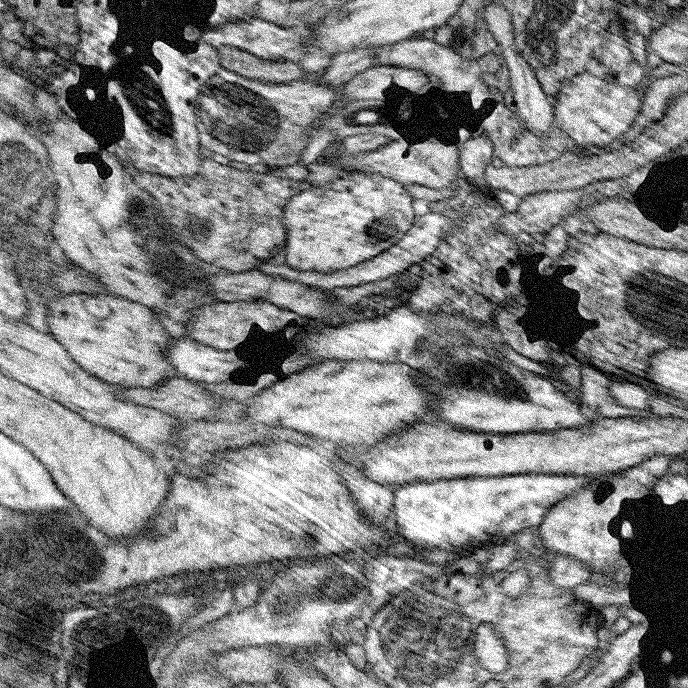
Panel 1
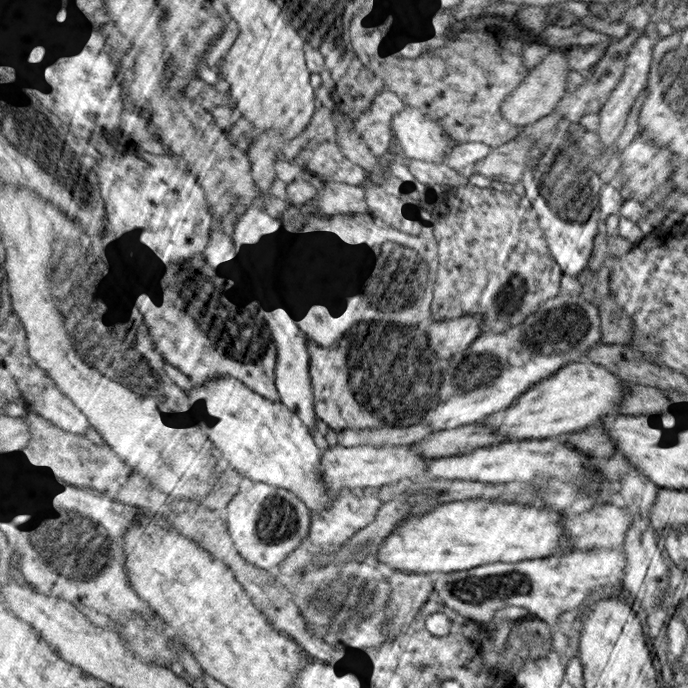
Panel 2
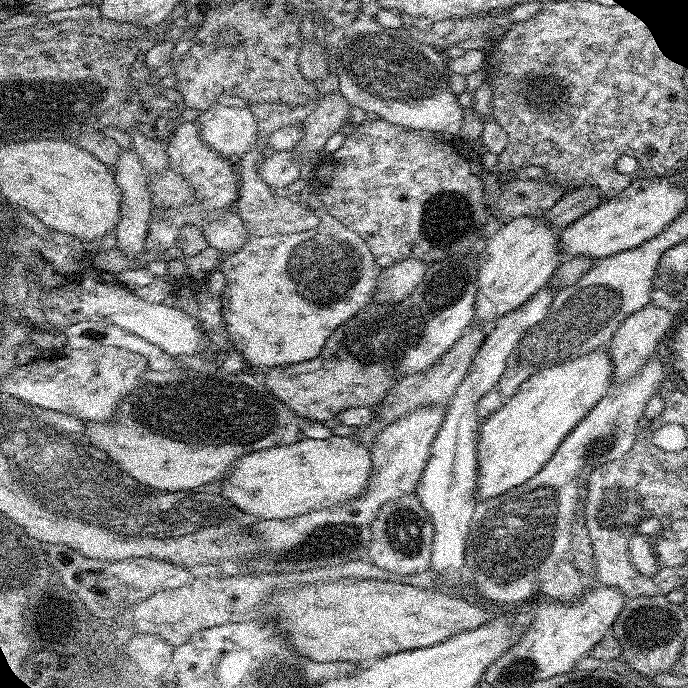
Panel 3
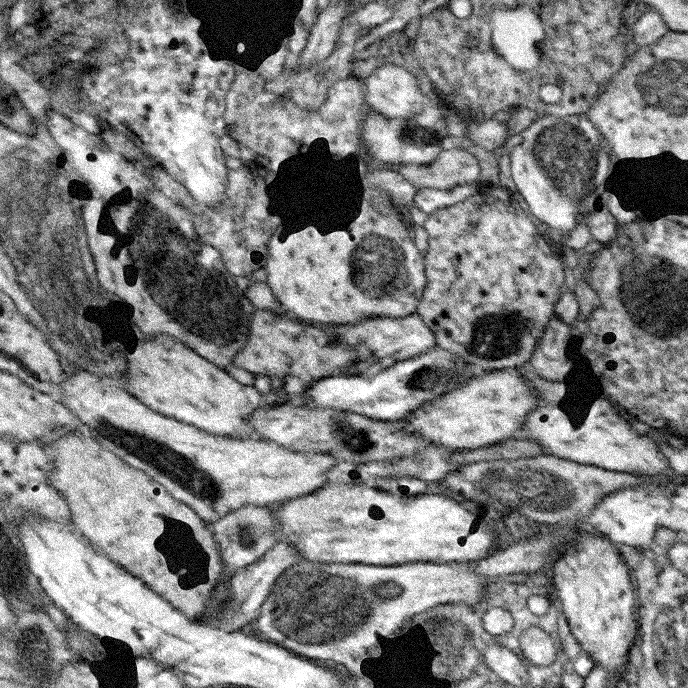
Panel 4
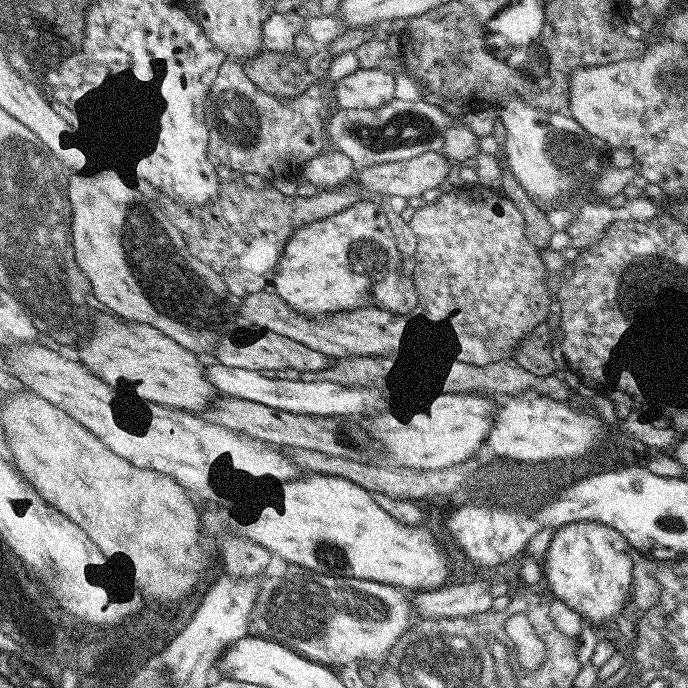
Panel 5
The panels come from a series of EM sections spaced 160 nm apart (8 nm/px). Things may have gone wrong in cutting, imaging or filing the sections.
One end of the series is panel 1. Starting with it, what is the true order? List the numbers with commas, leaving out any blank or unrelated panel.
1, 5, 4, 3, 2

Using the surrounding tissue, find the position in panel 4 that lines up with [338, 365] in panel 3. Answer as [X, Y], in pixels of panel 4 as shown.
[325, 355]

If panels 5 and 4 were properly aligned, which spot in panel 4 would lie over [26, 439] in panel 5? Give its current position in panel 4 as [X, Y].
[34, 450]

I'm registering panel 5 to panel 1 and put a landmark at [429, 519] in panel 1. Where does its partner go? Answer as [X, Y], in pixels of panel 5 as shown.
[448, 551]

